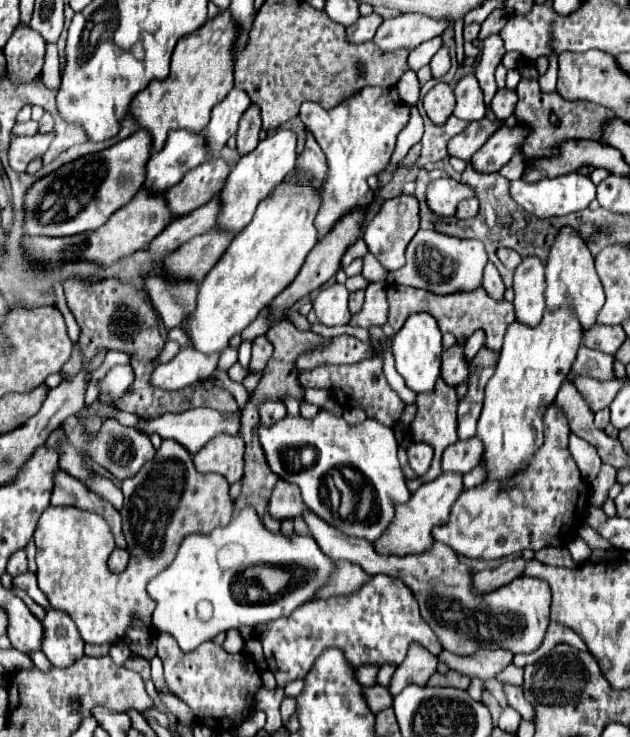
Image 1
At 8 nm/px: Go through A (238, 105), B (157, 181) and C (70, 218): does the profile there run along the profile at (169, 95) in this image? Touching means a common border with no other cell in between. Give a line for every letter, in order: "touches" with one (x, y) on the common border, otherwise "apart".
A: touches (216, 105)
B: touches (175, 130)
C: touches (150, 136)

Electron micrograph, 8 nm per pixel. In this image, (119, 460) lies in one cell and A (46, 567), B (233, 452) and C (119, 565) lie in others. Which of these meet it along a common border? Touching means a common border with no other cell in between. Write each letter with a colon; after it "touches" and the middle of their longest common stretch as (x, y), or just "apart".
A: touches (140, 469)
B: apart
C: apart

